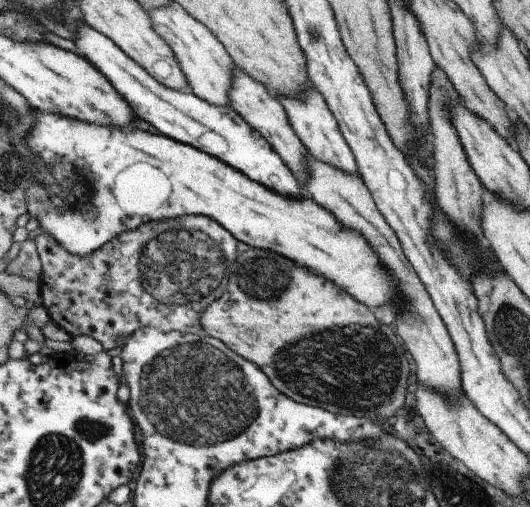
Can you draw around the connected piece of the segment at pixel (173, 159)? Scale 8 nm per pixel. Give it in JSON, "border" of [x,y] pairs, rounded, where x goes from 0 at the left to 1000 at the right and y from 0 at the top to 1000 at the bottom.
{"border":[[[60,209],[57,215],[72,229],[66,237],[68,249],[51,276],[58,296],[72,304],[79,335],[72,339],[72,349],[66,349],[66,359],[58,359],[47,375],[55,414],[51,420],[134,501],[175,499],[217,464],[258,450],[277,436],[379,424],[413,438],[413,446],[432,454],[443,473],[474,489],[519,497],[549,513],[557,525],[575,525],[575,533],[583,533],[587,540],[632,556],[636,568],[643,568],[651,580],[658,580],[694,609],[708,611],[726,600],[743,617],[755,615],[758,592],[747,552],[717,519],[691,469],[672,454],[642,444],[619,414],[608,412],[587,389],[540,389],[508,375],[451,343],[447,335],[425,327],[409,312],[398,312],[360,288],[326,280],[311,268],[277,264],[266,256],[179,249],[77,221]]]}

